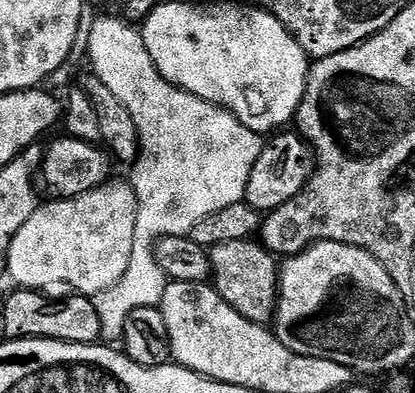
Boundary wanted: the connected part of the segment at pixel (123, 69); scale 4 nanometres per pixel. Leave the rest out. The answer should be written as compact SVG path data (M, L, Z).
M123 16L120 17L100 17L86 29L88 57L92 60L91 72L99 81L106 83L106 87L110 87L110 91L114 91L118 99L122 99L122 107L130 111L130 119L134 119L140 140L140 151L131 166L133 169L132 177L130 176L130 184L136 192L138 203L134 223L134 251L130 251L130 263L122 279L118 279L114 287L97 293L94 297L100 335L108 343L123 342L126 319L130 319L133 311L142 307L155 309L160 304L169 280L156 262L156 242L164 237L187 237L202 219L206 219L206 215L214 215L214 211L222 211L243 201L250 171L254 171L254 163L258 155L262 155L266 144L261 134L250 131L250 127L242 124L221 105L198 99L198 95L190 95L184 89L171 85L160 74L158 67L154 67L154 59L150 59L150 51L146 51L143 32Z

